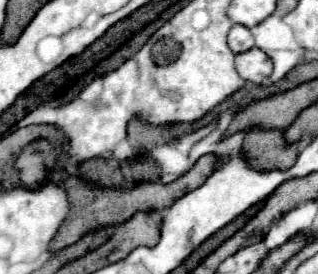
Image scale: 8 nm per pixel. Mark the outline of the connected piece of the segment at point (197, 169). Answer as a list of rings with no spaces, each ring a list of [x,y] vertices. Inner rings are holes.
[[[203,155],[191,171],[187,171],[183,177],[175,179],[169,185],[163,183],[141,183],[133,189],[101,189],[101,187],[89,187],[83,185],[75,175],[69,175],[65,171],[53,171],[55,175],[51,175],[51,179],[55,181],[55,185],[63,187],[67,191],[67,201],[69,201],[69,215],[65,217],[65,221],[61,223],[57,235],[53,237],[53,241],[49,243],[51,253],[61,251],[63,247],[69,247],[73,243],[77,243],[85,233],[89,231],[97,231],[99,227],[111,227],[111,225],[119,225],[125,223],[127,219],[131,219],[131,215],[139,213],[139,211],[161,211],[165,207],[171,207],[171,203],[179,197],[183,197],[187,191],[193,191],[197,187],[201,187],[205,183],[205,179],[211,175],[211,171],[217,165],[217,157],[215,155]]]

